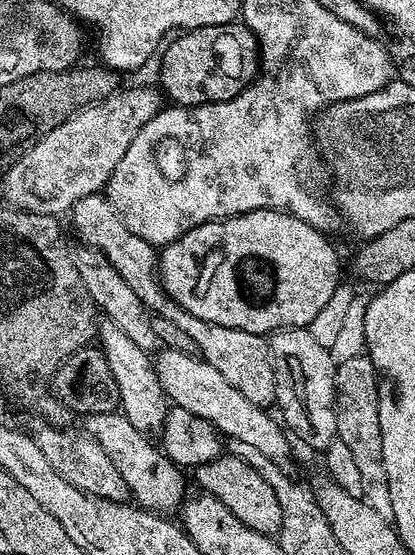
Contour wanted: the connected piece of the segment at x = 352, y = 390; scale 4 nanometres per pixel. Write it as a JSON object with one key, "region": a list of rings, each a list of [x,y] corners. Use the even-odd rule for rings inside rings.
{"region":[[[367,354],[346,358],[346,362],[336,365],[336,435],[346,442],[362,481],[360,499],[371,506],[377,514],[389,522],[394,518],[394,506],[390,502],[390,482],[386,478],[386,466],[382,462],[382,430],[378,422],[378,394],[380,376],[374,362]]]}

